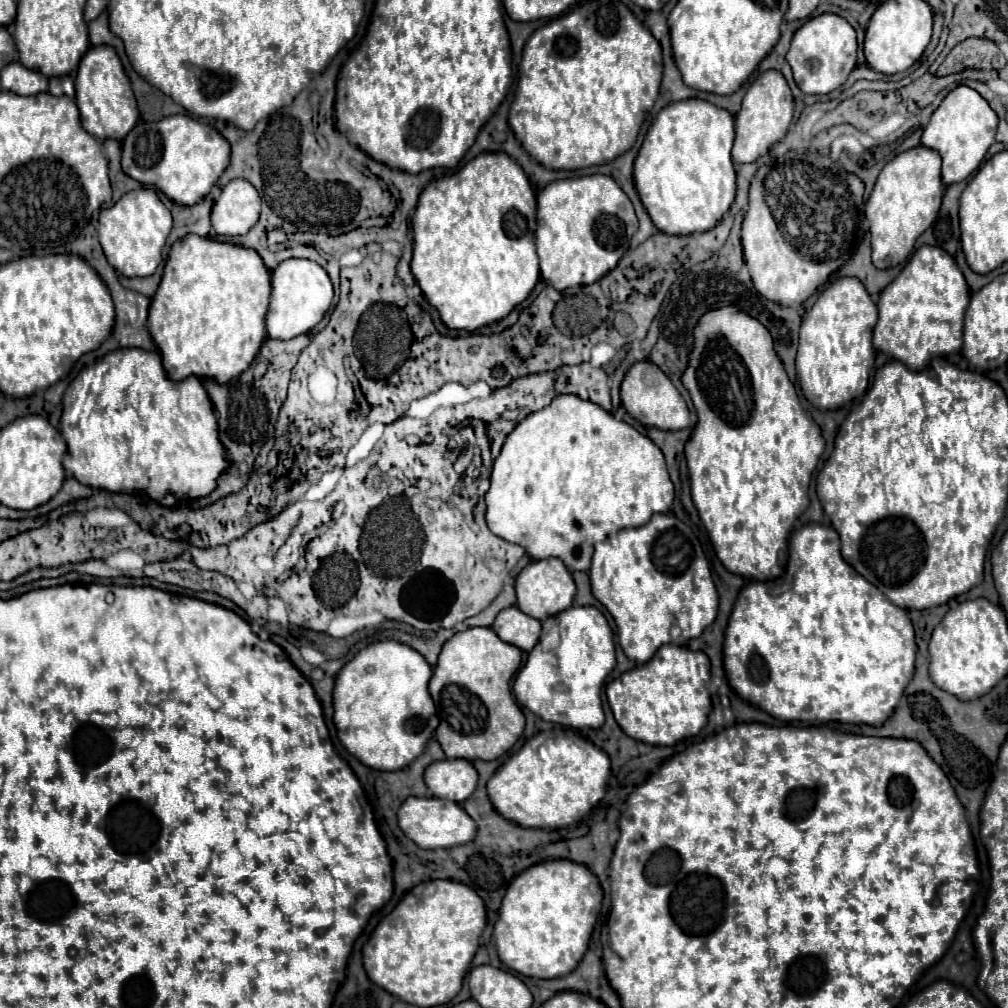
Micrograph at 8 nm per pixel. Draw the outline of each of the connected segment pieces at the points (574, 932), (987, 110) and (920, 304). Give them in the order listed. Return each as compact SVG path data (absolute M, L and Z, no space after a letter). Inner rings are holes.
M571 860L541 862L509 884L493 930L499 960L513 972L529 978L561 978L573 972L587 952L587 944L601 912L599 880L583 864Z
M957 86L933 112L927 128L923 130L921 146L939 152L943 160L941 166L943 184L951 186L955 182L965 180L979 168L981 160L985 158L985 152L995 142L995 132L997 132L997 114L991 110L991 106L973 88Z
M921 246L915 250L901 274L889 284L879 298L879 320L873 330L873 348L889 354L893 360L907 364L907 368L925 368L935 356L949 356L963 344L963 312L969 304L969 288L953 258L935 246Z

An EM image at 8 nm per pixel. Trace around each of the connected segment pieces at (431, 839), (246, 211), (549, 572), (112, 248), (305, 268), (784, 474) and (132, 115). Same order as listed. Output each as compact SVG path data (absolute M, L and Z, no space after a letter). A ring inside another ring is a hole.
M407 798L399 808L399 828L407 838L411 838L419 848L433 850L433 848L453 848L459 844L467 844L477 834L477 824L473 818L451 800L441 798Z
M231 180L211 210L211 224L217 236L247 234L259 220L261 198L247 180Z
M559 558L533 560L517 576L515 592L517 592L517 608L521 612L537 620L547 620L547 616L555 616L563 612L563 608L569 608L573 604L575 582L573 582L571 572L565 568L565 564Z
M139 188L127 192L113 208L105 208L99 214L99 242L107 256L107 262L127 278L147 278L153 276L161 264L161 252L171 232L173 218L171 212L163 206L155 190Z
M289 258L271 272L271 304L267 312L267 336L275 340L291 340L299 334L311 332L325 316L333 302L333 286L327 272L311 260Z
M719 304L701 318L695 328L695 346L689 356L689 368L683 374L683 384L697 410L697 430L693 430L685 444L691 498L715 554L733 574L761 582L775 580L787 568L787 536L791 526L799 510L805 510L809 504L807 488L825 448L821 430L801 408L797 390L773 350L773 338L767 328L733 304Z
M111 46L89 48L89 52L83 56L79 64L79 72L75 78L75 92L77 92L75 102L81 112L81 124L91 136L99 140L113 138L121 142L139 120L137 102L129 78L125 76L121 60Z

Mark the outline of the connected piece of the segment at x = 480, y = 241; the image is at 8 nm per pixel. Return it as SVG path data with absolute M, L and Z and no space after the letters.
M483 152L479 156L475 156L471 162L467 162L461 170L457 170L455 174L443 176L441 180L429 182L423 192L419 194L419 204L415 210L415 216L411 218L411 226L413 226L413 258L411 258L411 272L423 292L423 296L427 298L427 302L431 306L437 308L441 322L447 328L453 330L477 330L481 326L493 324L501 318L505 318L517 304L521 304L531 290L535 288L537 280L539 280L539 258L537 258L537 250L535 250L535 210L537 210L537 200L535 200L535 192L531 188L529 178L525 176L523 168L519 168L519 164L515 160L511 160L511 156L507 156L505 152Z

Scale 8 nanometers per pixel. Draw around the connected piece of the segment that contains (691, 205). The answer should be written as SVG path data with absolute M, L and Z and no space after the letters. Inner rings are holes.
M699 98L673 102L657 114L633 166L637 194L657 230L675 236L707 232L731 208L735 200L735 168L731 160L731 146L735 136L733 122L735 120L727 110Z

